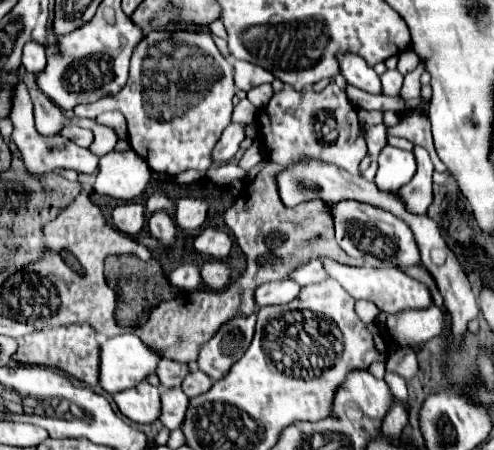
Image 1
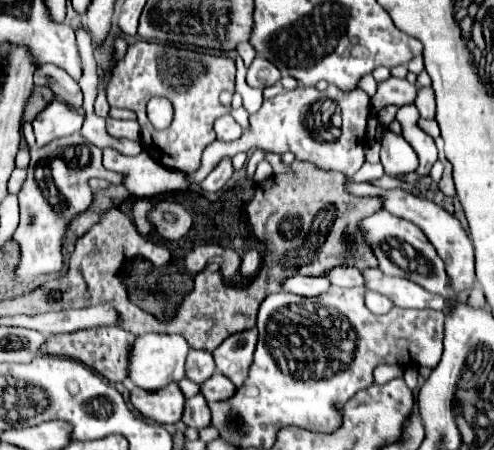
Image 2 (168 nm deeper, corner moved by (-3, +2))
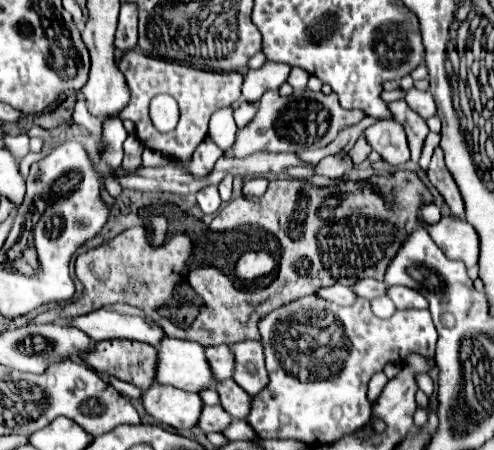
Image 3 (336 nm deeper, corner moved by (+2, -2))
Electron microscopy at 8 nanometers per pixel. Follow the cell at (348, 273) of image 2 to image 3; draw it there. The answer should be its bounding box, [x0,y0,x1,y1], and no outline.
[352,278,386,300]

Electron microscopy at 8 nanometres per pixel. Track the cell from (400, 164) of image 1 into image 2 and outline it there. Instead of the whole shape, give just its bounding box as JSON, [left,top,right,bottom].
[381,130,417,176]

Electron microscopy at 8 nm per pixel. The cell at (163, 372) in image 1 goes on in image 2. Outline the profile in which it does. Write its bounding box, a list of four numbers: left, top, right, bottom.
[187,350,215,382]

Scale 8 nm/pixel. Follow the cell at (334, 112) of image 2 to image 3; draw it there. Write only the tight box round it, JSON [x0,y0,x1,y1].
[230,90,366,158]

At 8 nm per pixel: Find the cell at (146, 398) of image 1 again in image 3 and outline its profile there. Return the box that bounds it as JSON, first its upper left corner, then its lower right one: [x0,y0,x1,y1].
[140,384,202,430]

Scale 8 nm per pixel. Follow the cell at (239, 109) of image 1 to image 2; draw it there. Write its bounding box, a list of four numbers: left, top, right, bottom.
[215,114,243,142]

